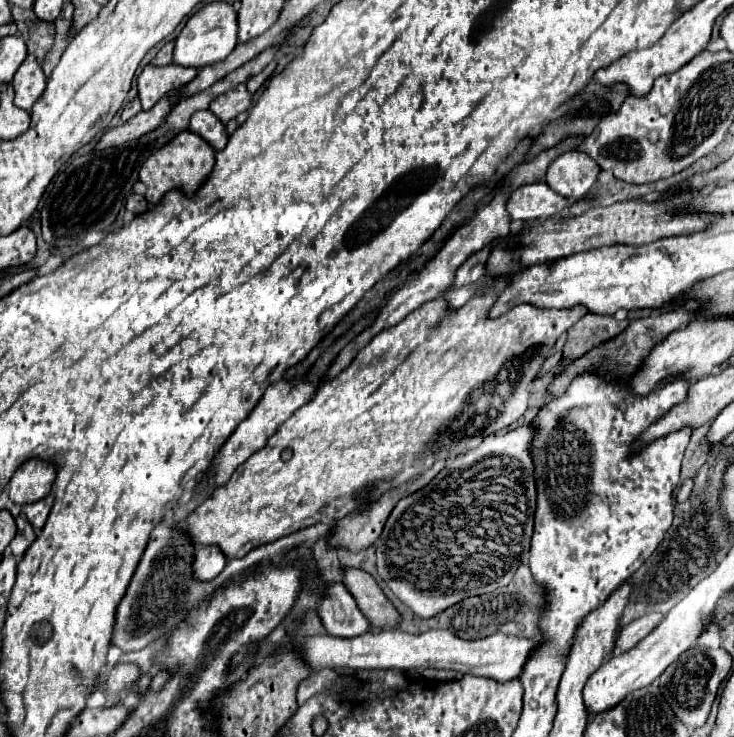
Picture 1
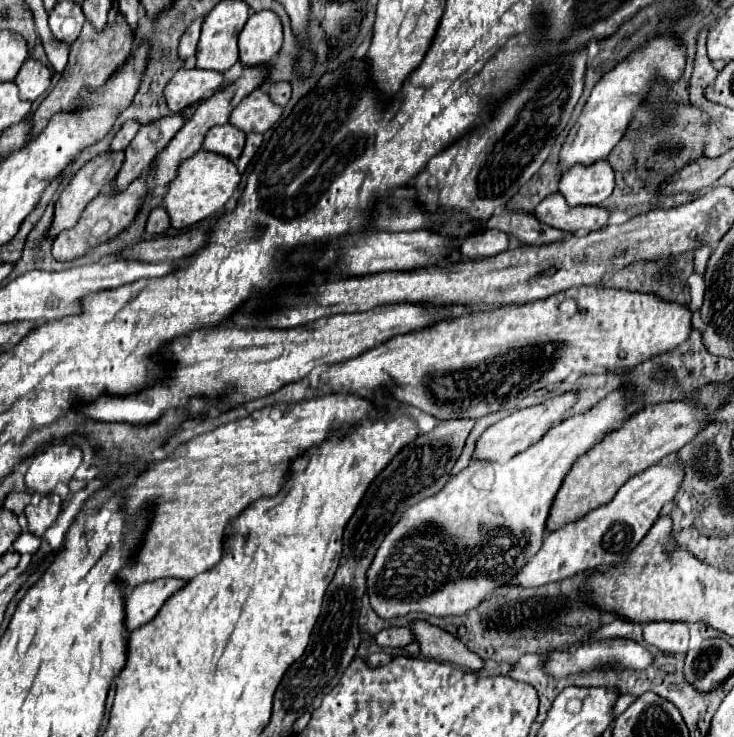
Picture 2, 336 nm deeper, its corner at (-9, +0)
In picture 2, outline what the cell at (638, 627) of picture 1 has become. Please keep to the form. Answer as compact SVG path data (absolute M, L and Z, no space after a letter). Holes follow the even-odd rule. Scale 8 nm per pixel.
M652 621L644 625L644 641L662 653L688 651L688 623L682 621Z

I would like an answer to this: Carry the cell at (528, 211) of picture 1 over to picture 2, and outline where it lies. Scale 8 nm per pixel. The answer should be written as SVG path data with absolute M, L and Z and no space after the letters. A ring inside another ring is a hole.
M552 193L546 199L540 201L534 213L542 223L578 233L578 231L596 231L606 225L608 219L608 209L600 205L580 205L580 207L570 207L560 193Z

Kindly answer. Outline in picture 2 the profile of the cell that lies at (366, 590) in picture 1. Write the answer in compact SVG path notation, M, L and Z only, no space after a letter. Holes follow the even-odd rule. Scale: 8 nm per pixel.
M422 619L412 621L410 629L424 657L468 667L472 671L478 671L482 667L482 659L476 657L476 653L472 653L460 639L452 637L448 631L436 625L430 625L428 621L422 621Z

